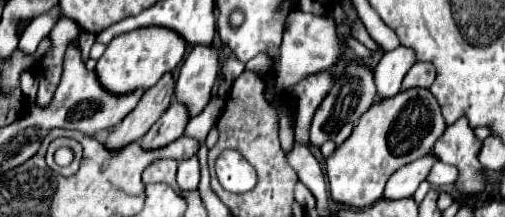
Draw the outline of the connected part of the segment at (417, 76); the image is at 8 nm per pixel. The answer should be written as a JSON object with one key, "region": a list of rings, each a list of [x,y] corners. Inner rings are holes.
{"region":[[[416,62],[404,82],[402,82],[402,90],[408,90],[408,88],[430,88],[434,82],[434,70],[432,70],[432,64],[430,62]]]}

